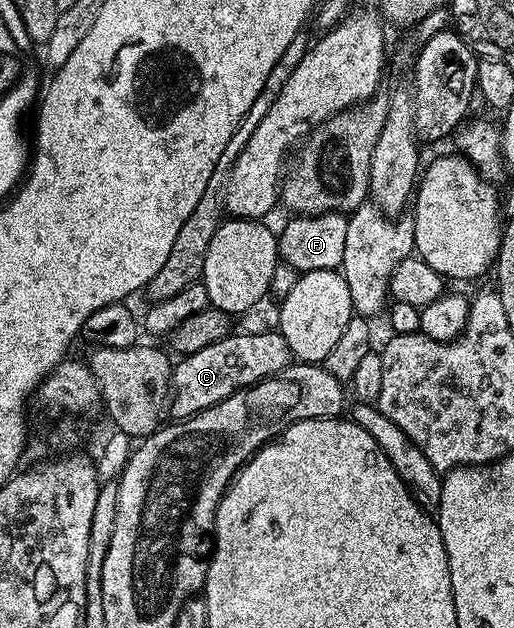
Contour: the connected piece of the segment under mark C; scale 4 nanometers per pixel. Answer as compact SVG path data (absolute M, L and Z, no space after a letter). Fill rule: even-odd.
M280 330L261 331L258 335L231 333L223 341L215 341L215 345L207 345L207 349L178 358L172 364L168 414L173 414L172 418L177 421L190 419L211 405L219 405L219 401L231 397L231 393L252 387L271 375L278 375L290 363L289 346Z

